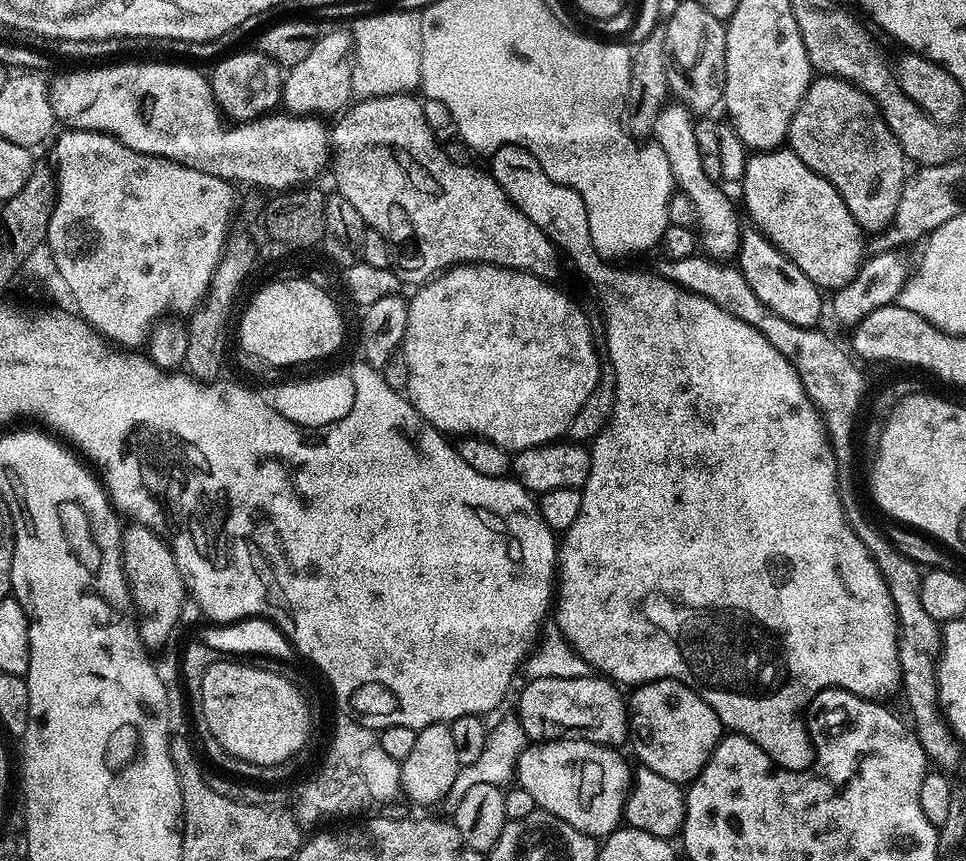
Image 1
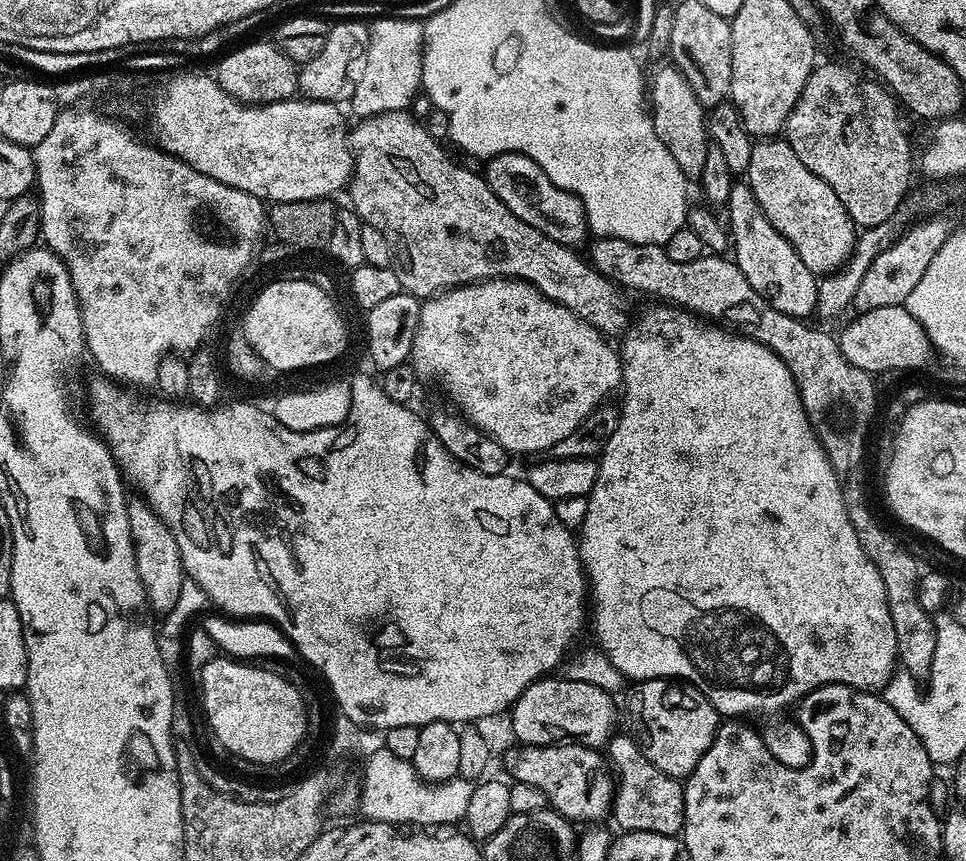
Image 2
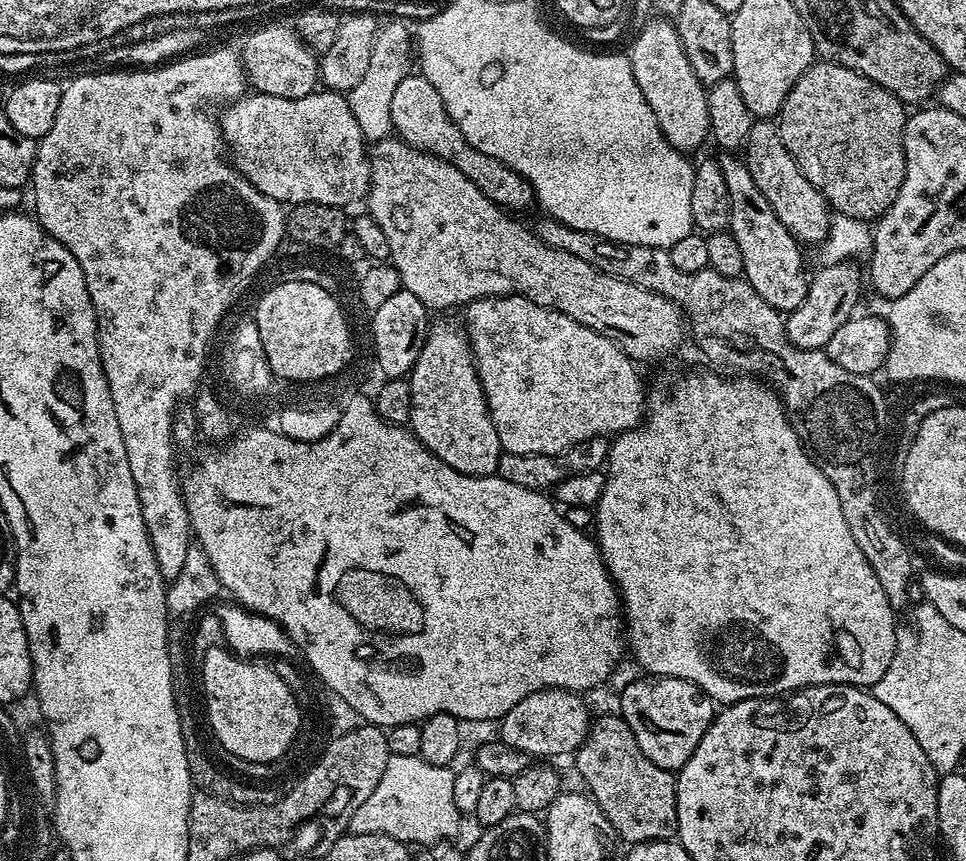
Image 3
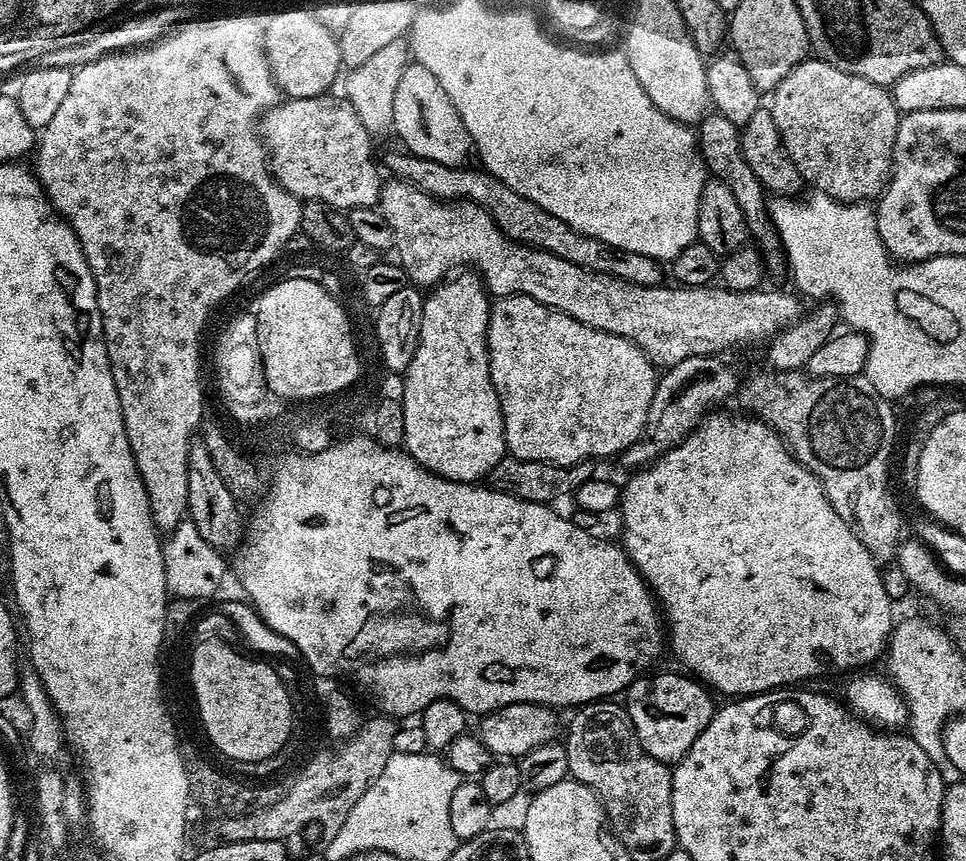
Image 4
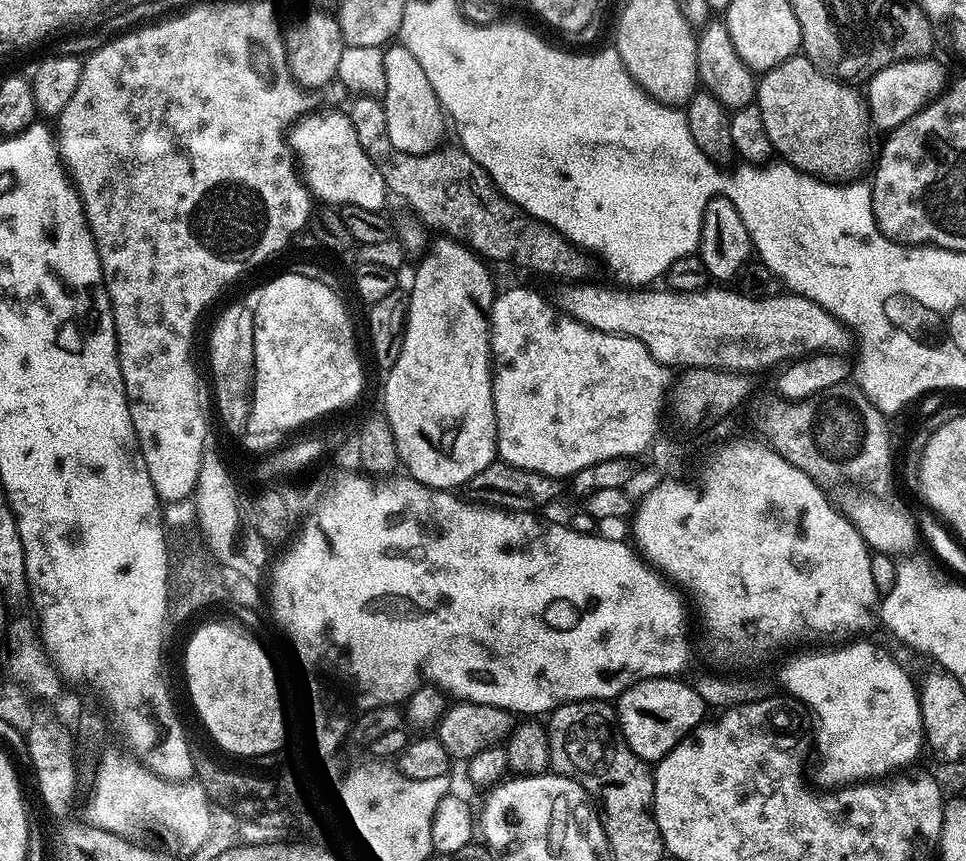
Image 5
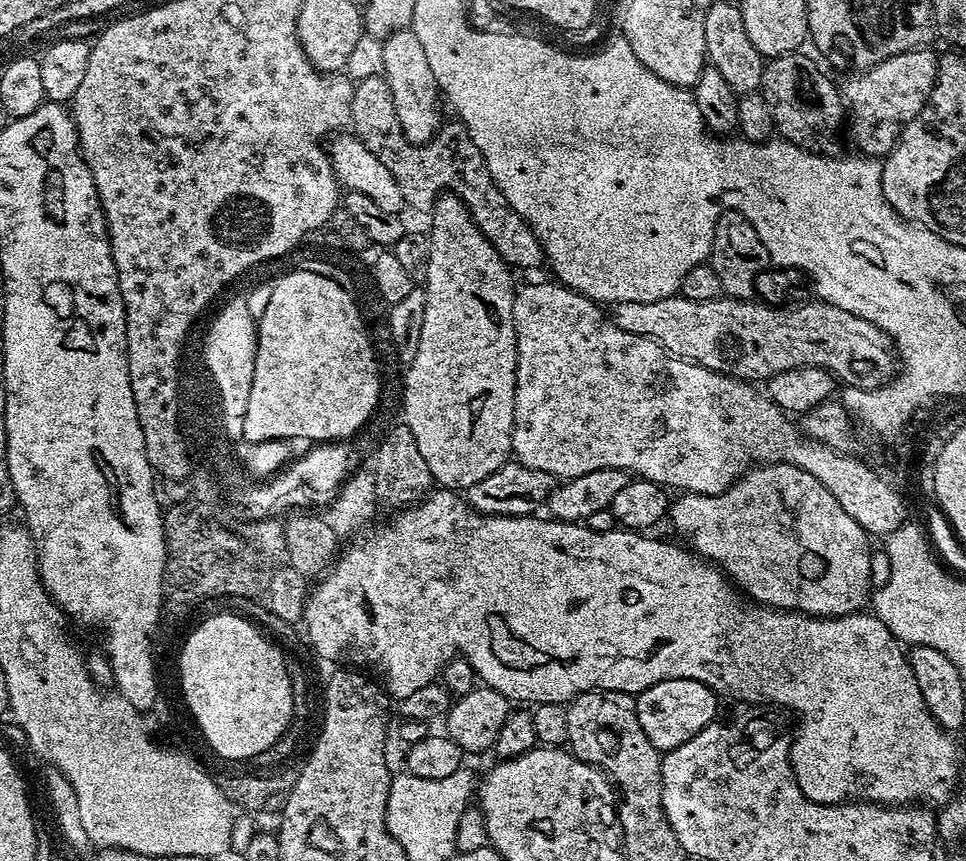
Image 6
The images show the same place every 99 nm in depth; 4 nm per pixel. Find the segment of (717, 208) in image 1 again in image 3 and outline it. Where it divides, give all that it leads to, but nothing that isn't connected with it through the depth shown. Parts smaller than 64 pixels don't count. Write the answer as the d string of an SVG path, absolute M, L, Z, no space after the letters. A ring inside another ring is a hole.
M652 18L636 33L632 44L630 59L634 78L644 95L644 103L654 110L658 126L667 138L682 153L692 154L695 148L709 139L710 110L706 86L694 74L688 51L676 33L675 23L671 19Z

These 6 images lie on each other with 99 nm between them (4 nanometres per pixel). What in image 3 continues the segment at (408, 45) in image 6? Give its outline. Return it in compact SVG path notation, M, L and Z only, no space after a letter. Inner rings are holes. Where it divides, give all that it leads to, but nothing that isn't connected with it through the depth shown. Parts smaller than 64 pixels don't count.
M409 74L398 82L394 89L394 99L390 102L390 118L395 135L405 140L411 148L420 152L428 152L439 160L450 162L462 174L466 174L468 184L478 186L486 198L490 198L499 208L512 214L520 214L523 208L534 204L534 195L530 182L522 178L513 168L508 168L498 158L490 154L482 154L482 150L473 148L470 142L458 130L458 126L446 114L442 106L442 94L430 86L430 82L422 74Z

